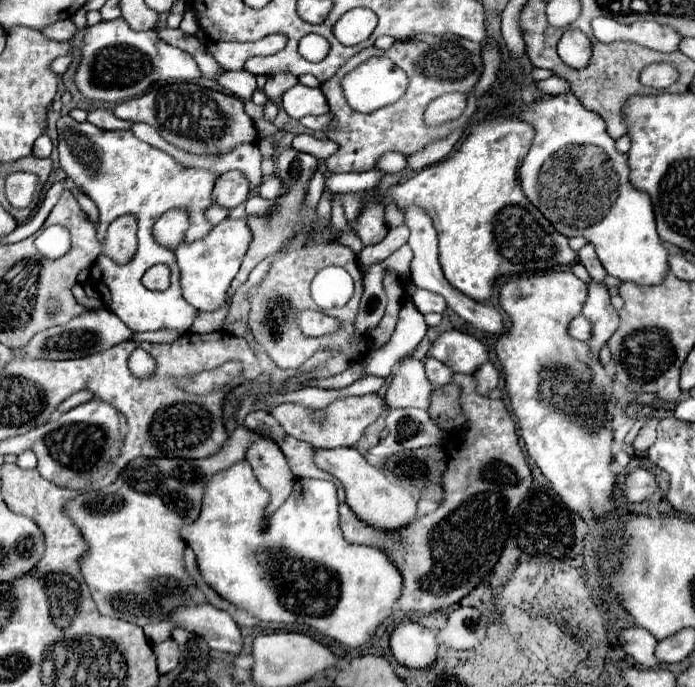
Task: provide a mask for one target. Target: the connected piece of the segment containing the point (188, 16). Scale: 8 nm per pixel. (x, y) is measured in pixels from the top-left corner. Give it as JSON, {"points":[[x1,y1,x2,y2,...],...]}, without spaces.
{"points":[[187,4,187,8,185,8,185,18,183,18,183,22,181,22,179,28,181,28,185,34,189,35,195,35,199,31,199,15,191,8,191,4]]}

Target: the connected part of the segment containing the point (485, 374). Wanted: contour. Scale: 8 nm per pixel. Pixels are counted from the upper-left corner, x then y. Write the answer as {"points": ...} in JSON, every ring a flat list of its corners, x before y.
{"points":[[491,362,481,366,481,370,477,370,477,374,473,374,473,378,477,382,477,392,479,394,487,394,489,390,493,390,499,384,499,372]]}

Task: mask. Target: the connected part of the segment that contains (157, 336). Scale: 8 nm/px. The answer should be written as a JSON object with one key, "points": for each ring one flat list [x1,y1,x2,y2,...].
{"points":[[157,330,157,332,143,332,143,334,133,336,133,340,137,342,157,342,157,344,177,342,177,338,181,338,181,332,177,330]]}

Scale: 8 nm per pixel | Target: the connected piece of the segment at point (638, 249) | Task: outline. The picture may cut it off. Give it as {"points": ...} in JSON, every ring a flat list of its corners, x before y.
{"points":[[573,94,543,96,531,104,515,108,521,120,533,124,535,140,521,164,521,190,527,200,565,236,583,236,595,246,595,252,609,276,639,286,655,286,665,280,669,254,655,230,651,198,629,184,627,156,615,150,615,140,607,134,599,114,589,112]]}

